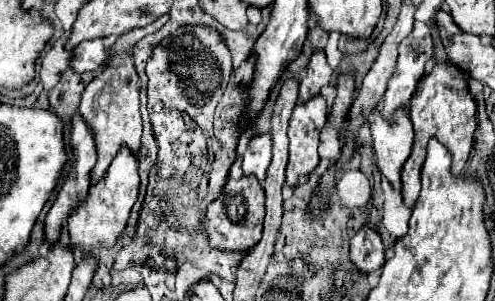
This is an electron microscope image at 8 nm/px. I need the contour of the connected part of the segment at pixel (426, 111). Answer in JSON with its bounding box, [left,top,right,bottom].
[401,63,477,207]

